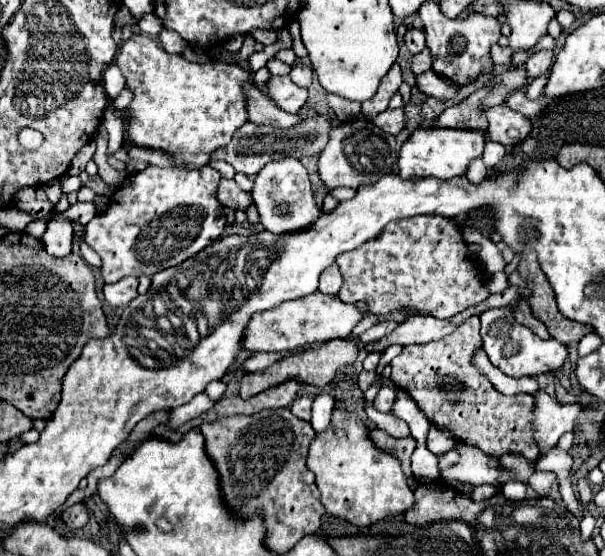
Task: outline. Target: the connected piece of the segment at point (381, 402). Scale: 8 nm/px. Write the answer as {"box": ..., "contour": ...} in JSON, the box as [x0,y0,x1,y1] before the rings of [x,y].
{"box":[373,386,395,412],"contour":[[[383,386],[373,402],[373,406],[379,410],[379,412],[389,412],[391,410],[391,404],[395,402],[395,388],[391,386]]]}

